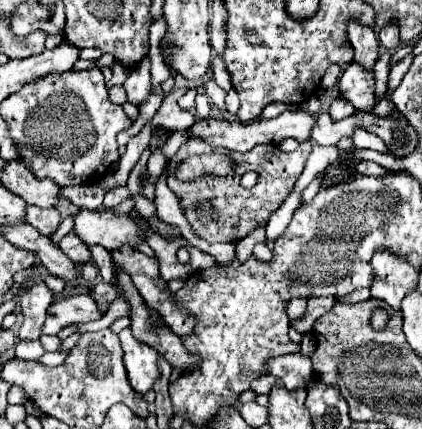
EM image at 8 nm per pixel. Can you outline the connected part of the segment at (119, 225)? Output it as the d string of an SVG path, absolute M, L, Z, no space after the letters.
M79 210L73 218L73 232L87 244L99 244L107 250L115 250L123 244L137 248L141 240L145 240L141 228L127 214L113 212L89 212Z

